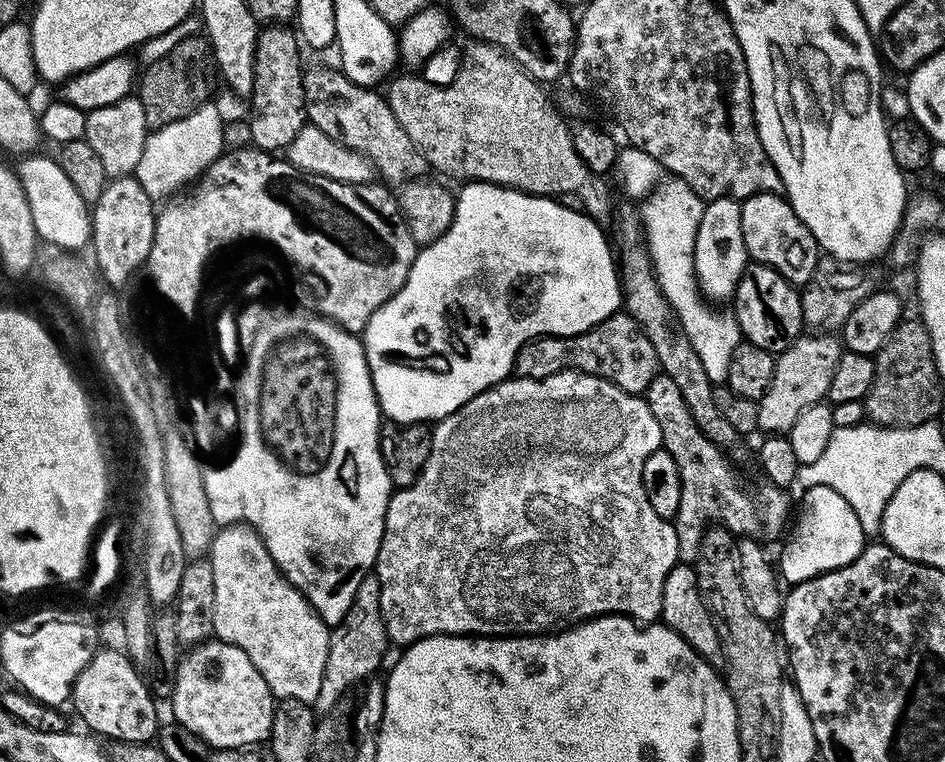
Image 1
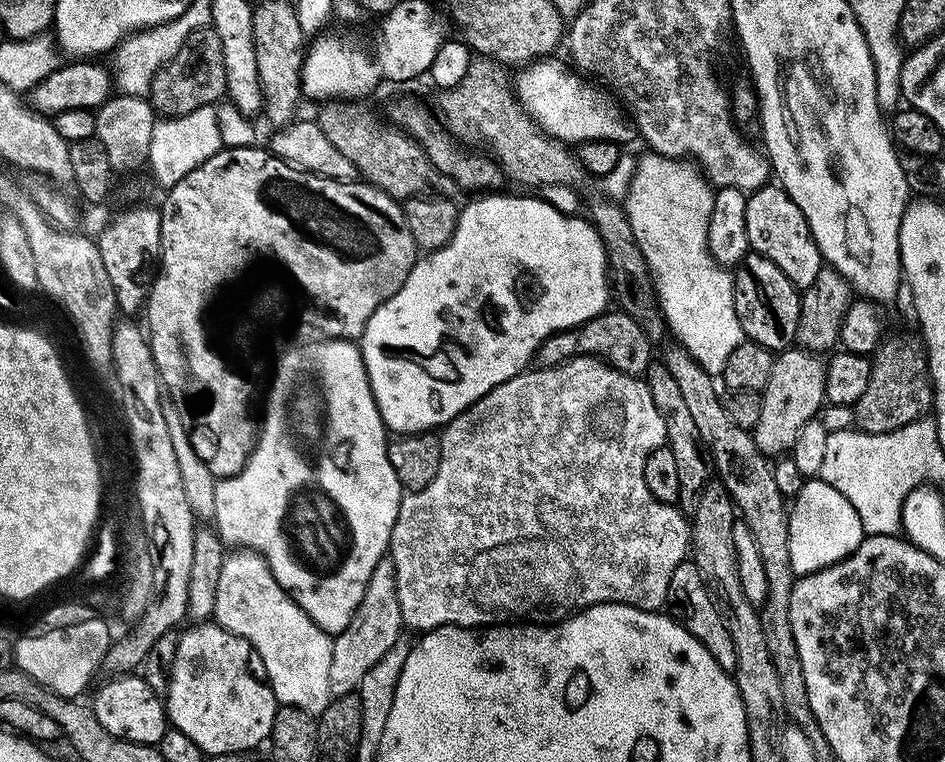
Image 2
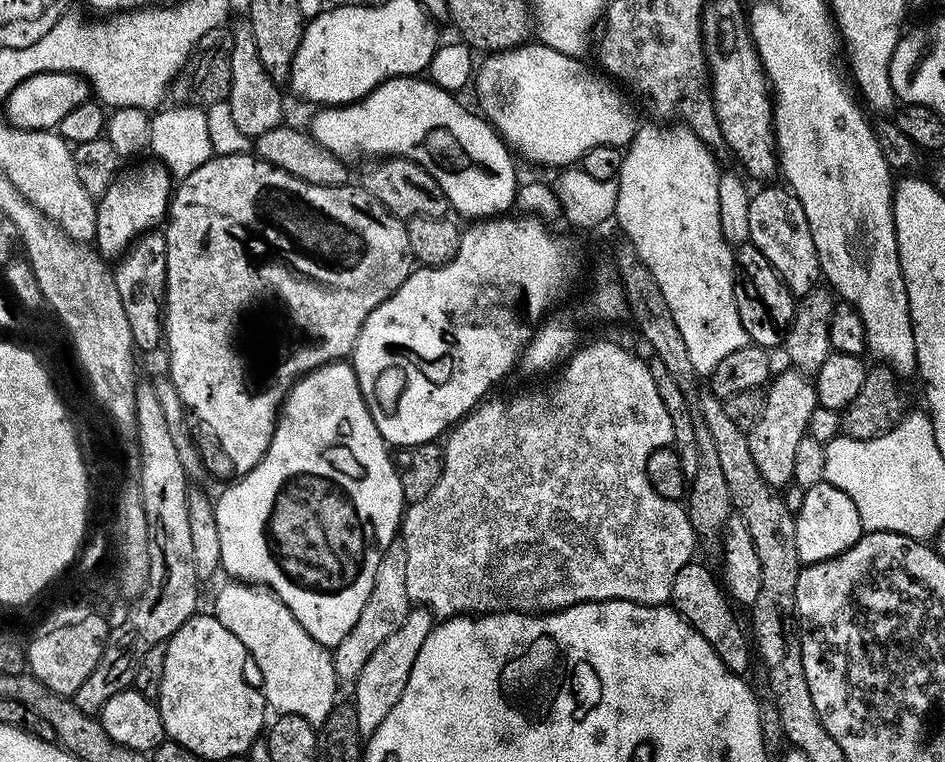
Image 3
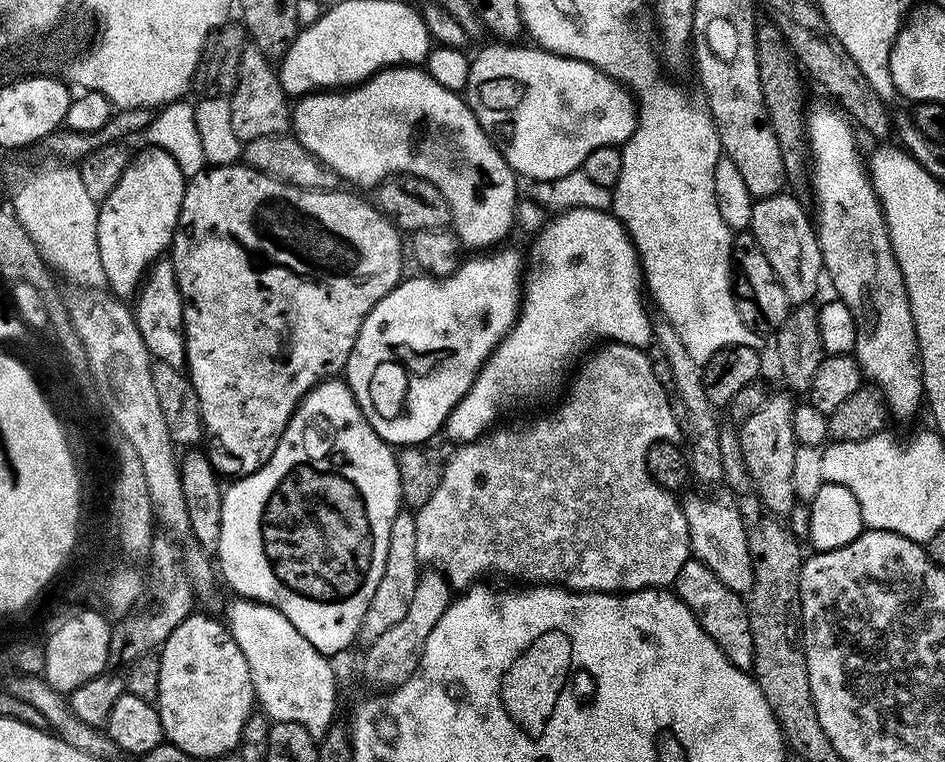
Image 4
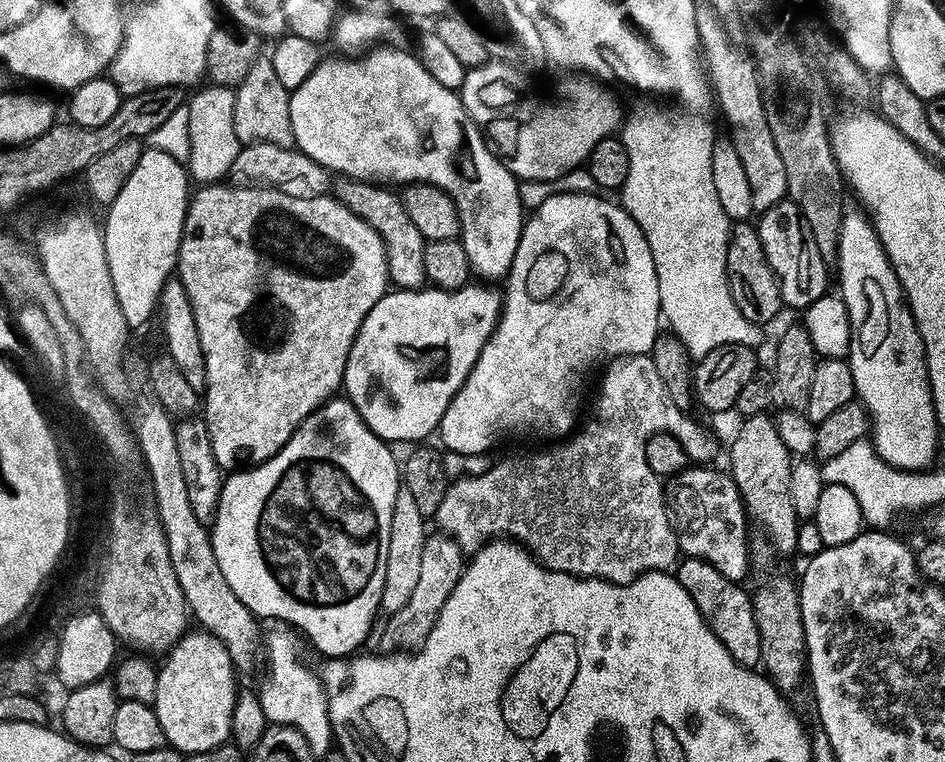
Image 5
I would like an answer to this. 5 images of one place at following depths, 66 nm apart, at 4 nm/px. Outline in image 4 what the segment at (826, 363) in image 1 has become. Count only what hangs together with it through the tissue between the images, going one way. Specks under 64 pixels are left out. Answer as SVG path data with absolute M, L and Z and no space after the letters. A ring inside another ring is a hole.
M769 395L762 410L758 410L758 414L750 414L750 418L746 418L738 428L742 458L753 489L764 507L781 518L789 517L798 502L794 494L794 454L798 447L792 425L794 400L788 396Z

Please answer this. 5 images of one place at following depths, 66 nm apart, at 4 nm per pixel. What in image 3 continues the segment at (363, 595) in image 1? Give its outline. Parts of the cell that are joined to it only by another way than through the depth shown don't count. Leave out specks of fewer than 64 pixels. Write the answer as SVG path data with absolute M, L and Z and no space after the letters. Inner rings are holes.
M394 542L384 552L382 562L378 562L378 574L374 574L374 590L370 590L370 598L366 598L366 606L362 606L362 614L358 614L358 622L354 622L350 634L346 634L346 638L342 638L342 642L336 645L332 652L337 681L353 682L356 680L362 666L365 666L366 662L369 661L370 654L377 650L378 646L386 641L386 638L389 638L394 630L398 630L406 622L409 611L410 601L406 590L406 550L403 543Z

